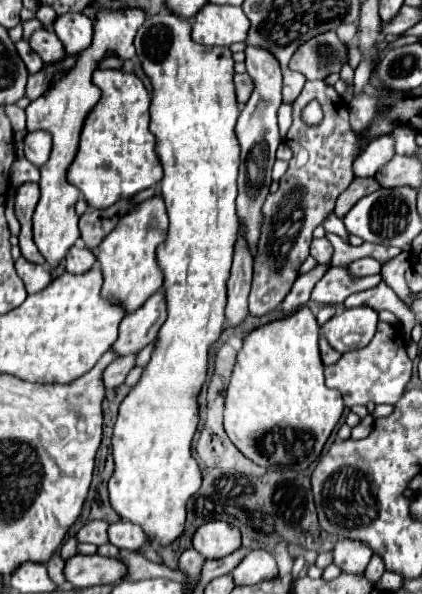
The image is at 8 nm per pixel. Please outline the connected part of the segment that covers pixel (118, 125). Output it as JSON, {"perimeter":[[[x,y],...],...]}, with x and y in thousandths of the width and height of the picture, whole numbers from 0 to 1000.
{"perimeter":[[[227,118],[223,141],[242,152],[242,165],[204,199],[204,209],[199,209],[194,229],[190,229],[185,263],[175,266],[175,276],[161,286],[161,303],[194,323],[209,347],[246,354],[246,350],[275,343],[280,337],[313,333],[332,320],[346,320],[346,316],[365,313],[370,306],[379,306],[384,279],[374,276],[374,266],[365,263],[365,226],[351,219],[355,158],[341,148],[336,135],[322,125],[303,125],[294,118]]]}

